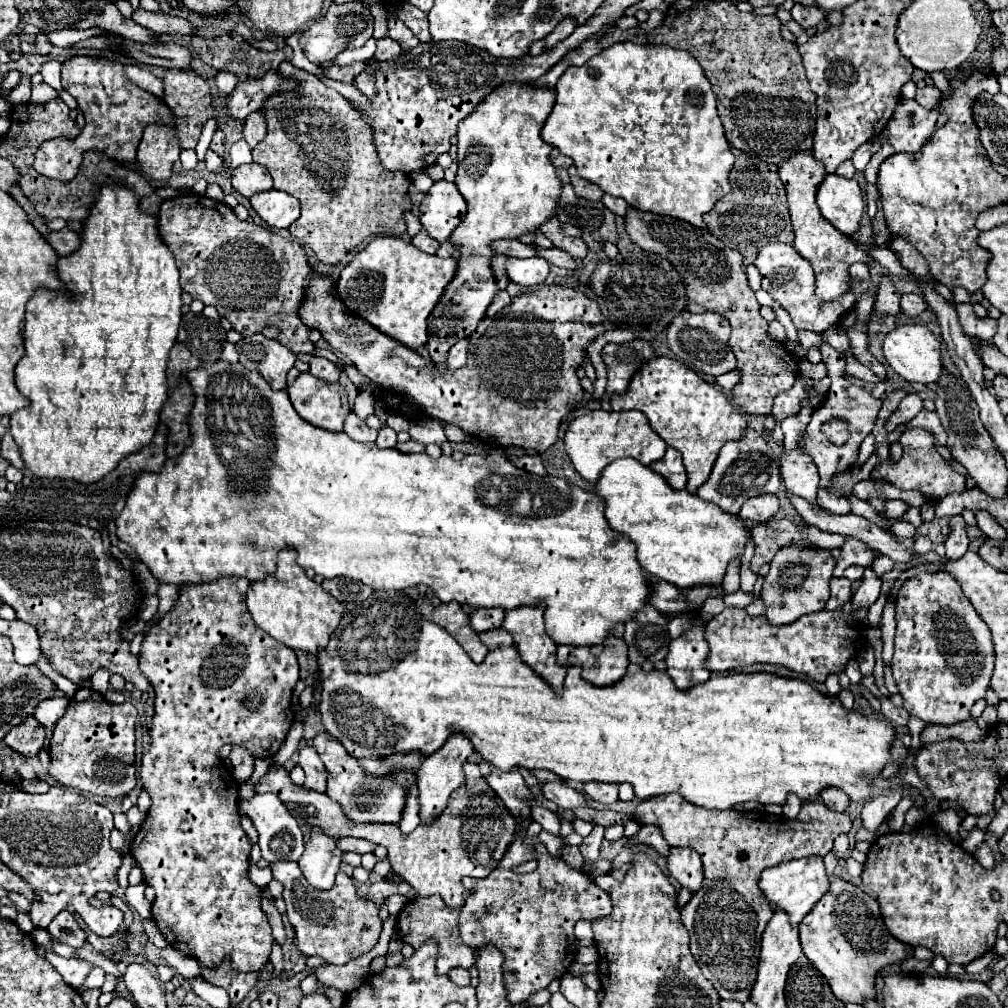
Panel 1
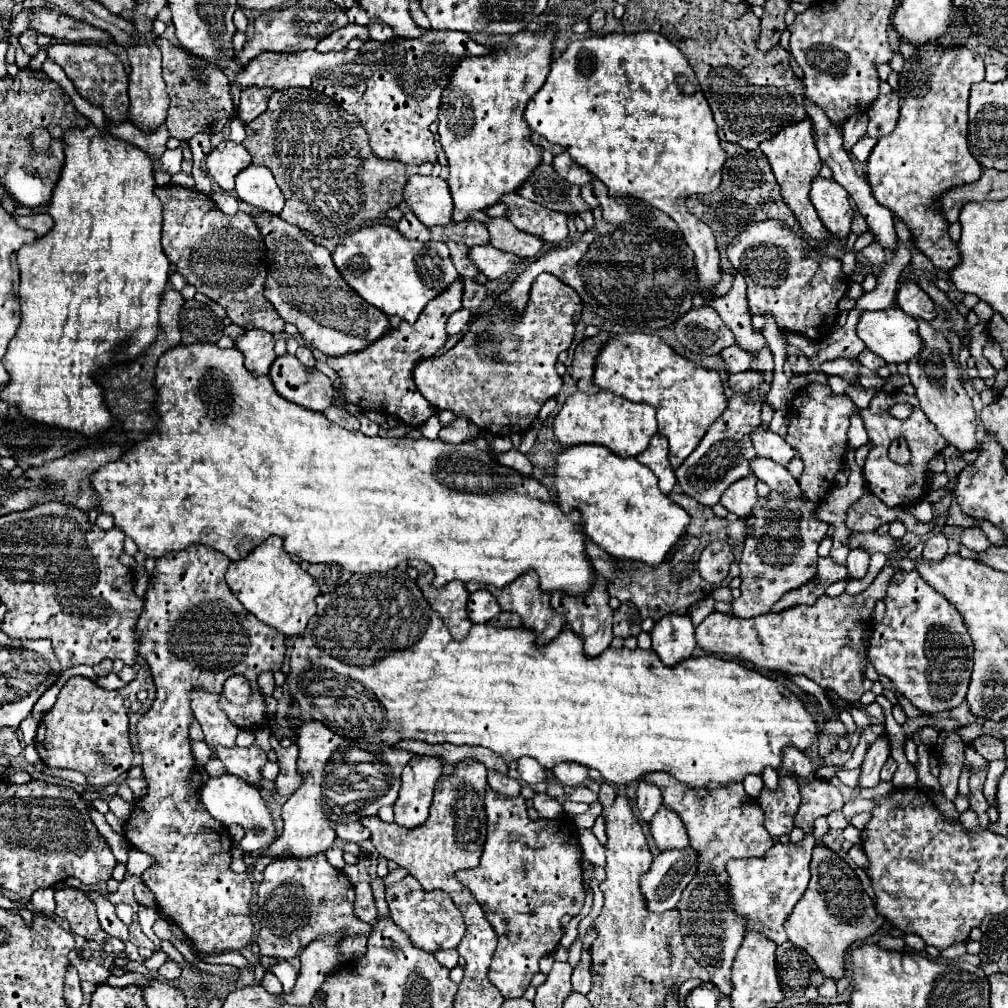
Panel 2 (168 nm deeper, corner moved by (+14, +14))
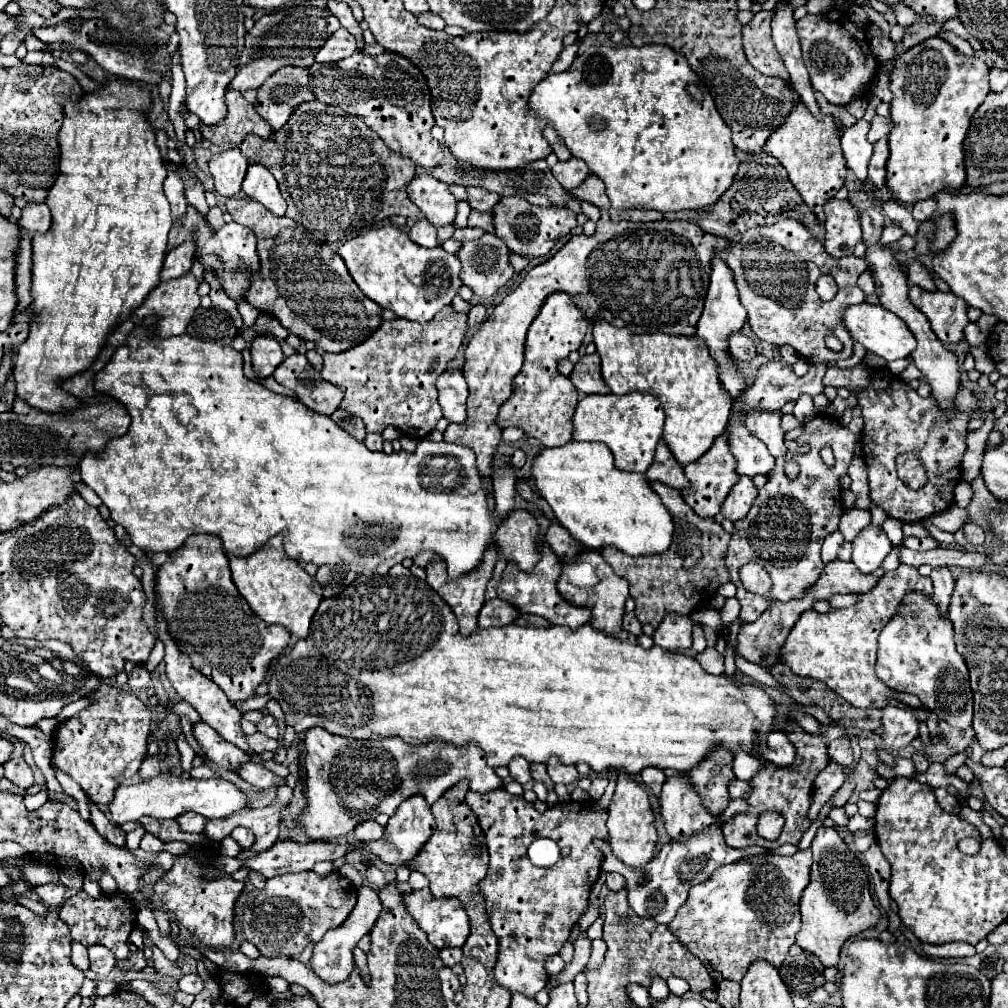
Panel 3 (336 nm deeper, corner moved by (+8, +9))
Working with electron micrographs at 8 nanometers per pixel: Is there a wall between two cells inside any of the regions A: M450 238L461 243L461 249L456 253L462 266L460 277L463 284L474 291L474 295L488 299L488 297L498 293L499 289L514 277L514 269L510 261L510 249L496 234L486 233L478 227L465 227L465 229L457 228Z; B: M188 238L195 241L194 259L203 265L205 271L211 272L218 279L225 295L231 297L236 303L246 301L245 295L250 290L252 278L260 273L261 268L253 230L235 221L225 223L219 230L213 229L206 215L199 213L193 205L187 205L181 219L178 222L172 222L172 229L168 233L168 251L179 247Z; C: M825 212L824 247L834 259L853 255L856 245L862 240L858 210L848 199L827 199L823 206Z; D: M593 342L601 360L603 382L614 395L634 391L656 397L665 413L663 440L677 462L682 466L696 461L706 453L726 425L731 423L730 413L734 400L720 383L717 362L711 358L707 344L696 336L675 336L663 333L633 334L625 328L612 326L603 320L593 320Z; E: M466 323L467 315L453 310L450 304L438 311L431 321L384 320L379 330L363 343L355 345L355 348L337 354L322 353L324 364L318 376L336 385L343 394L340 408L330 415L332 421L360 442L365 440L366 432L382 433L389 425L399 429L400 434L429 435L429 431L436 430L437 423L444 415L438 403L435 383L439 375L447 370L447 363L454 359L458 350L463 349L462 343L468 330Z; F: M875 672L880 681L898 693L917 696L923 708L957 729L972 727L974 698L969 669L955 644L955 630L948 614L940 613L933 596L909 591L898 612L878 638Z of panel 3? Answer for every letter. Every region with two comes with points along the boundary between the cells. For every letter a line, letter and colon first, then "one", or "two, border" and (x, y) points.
A: two, border (485, 233), (477, 240), (466, 241), (461, 244)
B: one
C: one
D: one
E: two, border (340, 408), (357, 415), (366, 431)
F: one

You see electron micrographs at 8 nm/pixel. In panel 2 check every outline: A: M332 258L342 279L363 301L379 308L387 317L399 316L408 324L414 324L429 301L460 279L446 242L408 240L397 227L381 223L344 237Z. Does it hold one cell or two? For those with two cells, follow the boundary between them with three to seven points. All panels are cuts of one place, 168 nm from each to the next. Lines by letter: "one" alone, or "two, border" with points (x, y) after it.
A: one

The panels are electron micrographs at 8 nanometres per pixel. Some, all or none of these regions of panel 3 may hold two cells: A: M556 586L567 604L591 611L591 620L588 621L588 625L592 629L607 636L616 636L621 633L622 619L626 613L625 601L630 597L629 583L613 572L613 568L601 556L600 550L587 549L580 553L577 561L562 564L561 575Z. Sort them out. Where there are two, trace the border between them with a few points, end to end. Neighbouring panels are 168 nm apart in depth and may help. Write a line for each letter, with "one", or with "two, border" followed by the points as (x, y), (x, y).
A: one

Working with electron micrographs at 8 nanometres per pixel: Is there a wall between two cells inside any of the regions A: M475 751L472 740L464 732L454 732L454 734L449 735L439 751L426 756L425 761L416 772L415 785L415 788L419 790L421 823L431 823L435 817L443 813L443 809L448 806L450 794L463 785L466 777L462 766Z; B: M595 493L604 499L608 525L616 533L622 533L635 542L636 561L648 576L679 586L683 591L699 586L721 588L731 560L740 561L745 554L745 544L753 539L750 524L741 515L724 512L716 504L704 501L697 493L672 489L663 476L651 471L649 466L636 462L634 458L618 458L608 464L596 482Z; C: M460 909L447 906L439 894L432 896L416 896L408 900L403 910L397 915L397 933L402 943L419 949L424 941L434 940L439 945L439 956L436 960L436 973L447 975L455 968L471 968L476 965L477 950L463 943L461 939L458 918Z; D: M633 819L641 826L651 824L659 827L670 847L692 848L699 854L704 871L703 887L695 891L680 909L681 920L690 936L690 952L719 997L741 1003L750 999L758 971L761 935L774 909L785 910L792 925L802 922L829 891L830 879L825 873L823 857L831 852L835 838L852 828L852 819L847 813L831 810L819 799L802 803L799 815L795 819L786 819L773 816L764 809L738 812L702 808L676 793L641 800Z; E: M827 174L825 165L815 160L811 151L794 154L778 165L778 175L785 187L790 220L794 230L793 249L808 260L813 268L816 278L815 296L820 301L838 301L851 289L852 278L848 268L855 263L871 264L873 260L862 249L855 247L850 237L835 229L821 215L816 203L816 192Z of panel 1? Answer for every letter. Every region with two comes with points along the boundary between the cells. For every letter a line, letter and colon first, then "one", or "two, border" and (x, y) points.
A: one
B: one
C: one
D: two, border (822, 857), (810, 854), (785, 860), (767, 867), (760, 874), (758, 888), (774, 908)
E: one

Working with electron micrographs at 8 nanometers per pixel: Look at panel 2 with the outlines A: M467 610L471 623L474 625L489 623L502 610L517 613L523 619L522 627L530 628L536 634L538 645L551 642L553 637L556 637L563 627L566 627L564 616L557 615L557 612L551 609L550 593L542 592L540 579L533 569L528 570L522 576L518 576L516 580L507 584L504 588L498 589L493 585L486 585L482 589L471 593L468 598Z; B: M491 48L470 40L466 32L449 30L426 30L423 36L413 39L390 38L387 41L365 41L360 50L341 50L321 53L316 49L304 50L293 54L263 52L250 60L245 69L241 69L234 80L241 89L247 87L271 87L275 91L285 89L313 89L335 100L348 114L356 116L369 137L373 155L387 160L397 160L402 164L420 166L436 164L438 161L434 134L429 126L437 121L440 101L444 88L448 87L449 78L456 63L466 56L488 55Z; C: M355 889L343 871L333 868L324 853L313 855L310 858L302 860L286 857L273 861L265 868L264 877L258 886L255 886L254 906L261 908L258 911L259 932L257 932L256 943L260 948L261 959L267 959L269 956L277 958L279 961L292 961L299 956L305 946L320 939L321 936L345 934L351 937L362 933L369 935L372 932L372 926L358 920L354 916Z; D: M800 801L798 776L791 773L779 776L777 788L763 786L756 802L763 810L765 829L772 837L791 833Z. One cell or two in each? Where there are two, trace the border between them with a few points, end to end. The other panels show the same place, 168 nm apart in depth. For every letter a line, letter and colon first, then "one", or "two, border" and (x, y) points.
A: two, border (485, 586), (494, 598), (501, 610)
B: one
C: one
D: one

